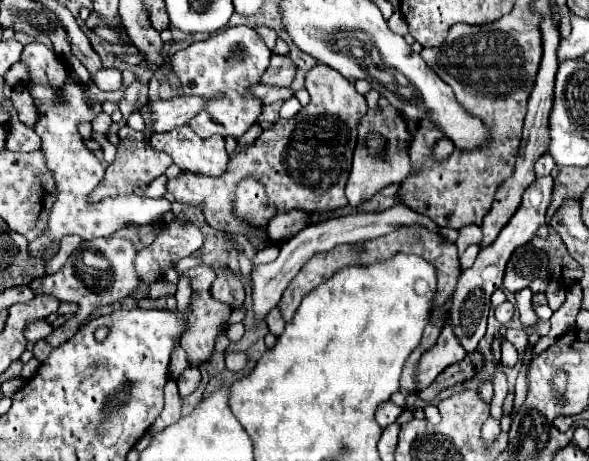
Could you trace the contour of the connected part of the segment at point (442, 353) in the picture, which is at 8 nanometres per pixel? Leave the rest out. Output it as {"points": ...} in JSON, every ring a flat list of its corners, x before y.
{"points":[[448,319,444,329,440,331,438,343,428,353,424,353,420,359,420,367,416,375,418,391,428,387,446,367,450,367,456,361,462,361,466,355,468,353,460,345,460,339,456,337,456,333,452,333,452,323]]}

